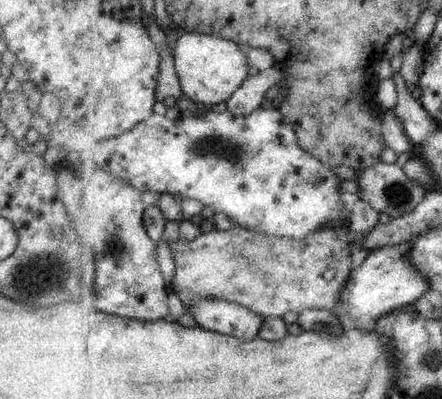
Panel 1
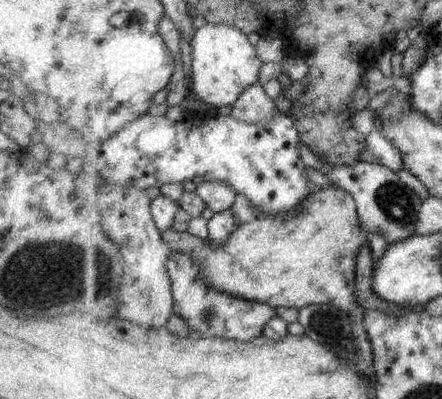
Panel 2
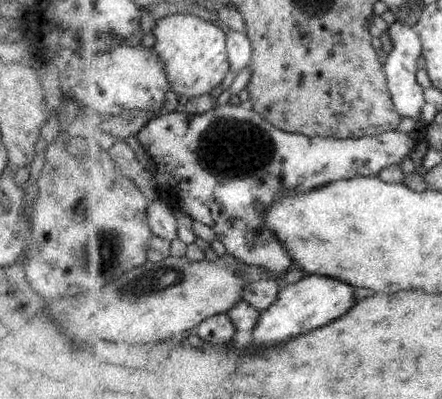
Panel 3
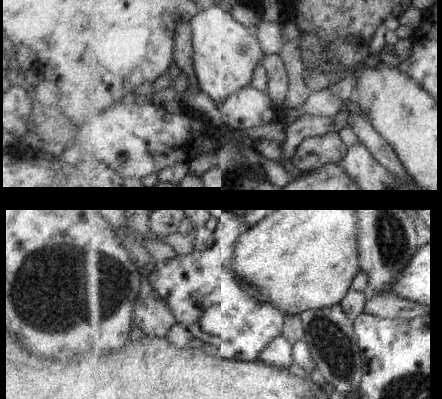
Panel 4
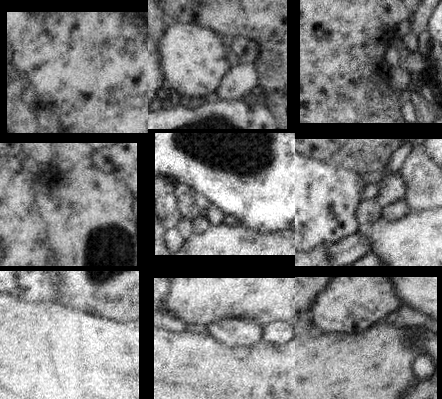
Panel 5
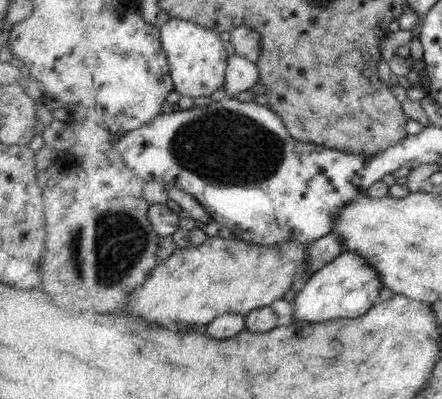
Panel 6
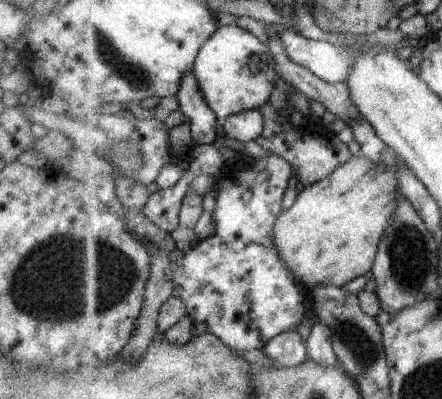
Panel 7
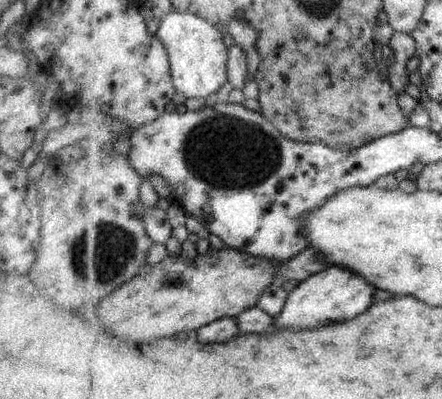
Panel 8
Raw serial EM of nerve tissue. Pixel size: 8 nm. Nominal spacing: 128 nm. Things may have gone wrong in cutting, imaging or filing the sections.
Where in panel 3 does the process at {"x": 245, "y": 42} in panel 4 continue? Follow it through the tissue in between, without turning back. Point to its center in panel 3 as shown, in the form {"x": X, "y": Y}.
{"x": 198, "y": 54}

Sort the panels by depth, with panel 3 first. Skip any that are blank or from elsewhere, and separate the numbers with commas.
3, 8, 6, 5, 1, 2, 4, 7

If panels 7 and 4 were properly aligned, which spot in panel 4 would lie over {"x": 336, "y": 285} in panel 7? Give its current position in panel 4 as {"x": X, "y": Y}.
{"x": 326, "y": 298}

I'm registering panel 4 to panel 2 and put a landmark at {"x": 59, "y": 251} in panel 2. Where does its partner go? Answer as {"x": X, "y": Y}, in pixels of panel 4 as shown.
{"x": 64, "y": 261}

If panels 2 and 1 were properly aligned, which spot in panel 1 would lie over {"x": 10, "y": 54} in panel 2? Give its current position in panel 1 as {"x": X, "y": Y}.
{"x": 25, "y": 47}

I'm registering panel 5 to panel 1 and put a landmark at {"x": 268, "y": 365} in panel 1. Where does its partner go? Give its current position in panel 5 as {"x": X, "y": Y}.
{"x": 279, "y": 372}

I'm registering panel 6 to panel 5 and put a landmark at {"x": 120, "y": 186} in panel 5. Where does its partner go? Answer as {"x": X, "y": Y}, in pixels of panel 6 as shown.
{"x": 130, "y": 174}

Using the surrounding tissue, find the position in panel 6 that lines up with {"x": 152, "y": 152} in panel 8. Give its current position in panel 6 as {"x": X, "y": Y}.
{"x": 149, "y": 151}

